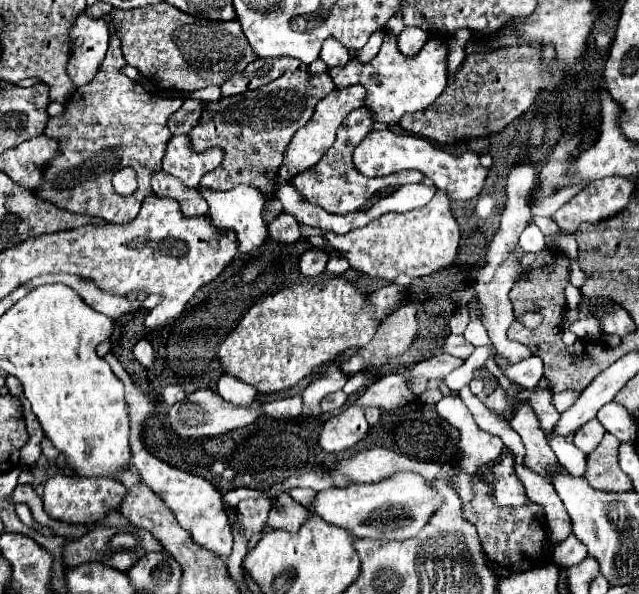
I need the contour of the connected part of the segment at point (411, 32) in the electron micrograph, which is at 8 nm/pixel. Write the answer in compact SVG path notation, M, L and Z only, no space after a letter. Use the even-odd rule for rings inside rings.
M407 26L399 34L397 42L399 42L399 48L401 48L401 52L405 56L415 56L423 48L423 44L427 42L427 32L421 30L421 28L417 28L417 26Z

